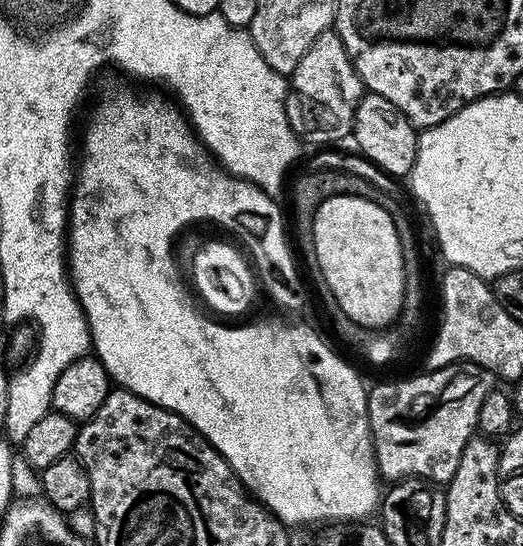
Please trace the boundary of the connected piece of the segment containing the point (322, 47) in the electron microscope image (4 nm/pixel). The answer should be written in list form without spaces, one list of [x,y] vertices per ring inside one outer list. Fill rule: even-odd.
[[[331,30],[320,34],[312,46],[300,58],[292,77],[292,88],[310,107],[314,115],[314,129],[310,132],[310,140],[314,144],[334,144],[351,135],[354,127],[354,111],[364,95],[362,80],[356,74],[338,33]]]

